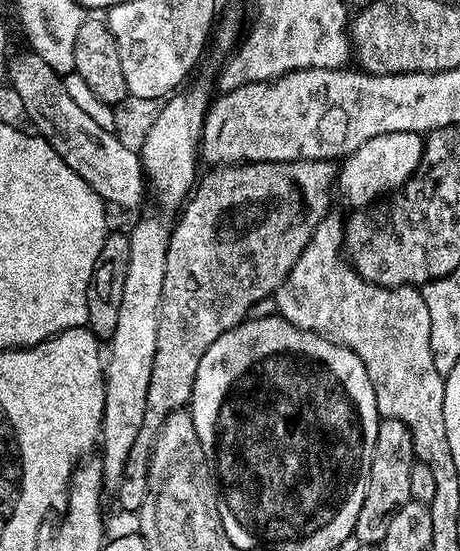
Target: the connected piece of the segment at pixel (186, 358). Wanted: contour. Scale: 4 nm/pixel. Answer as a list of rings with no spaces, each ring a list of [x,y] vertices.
[[[296,159],[295,161],[267,161],[266,163],[234,163],[232,167],[214,166],[210,175],[202,174],[199,182],[191,192],[191,198],[184,204],[180,212],[181,220],[172,224],[169,236],[169,248],[167,249],[167,273],[163,273],[163,297],[159,305],[159,342],[155,345],[155,365],[151,365],[151,385],[147,385],[147,409],[143,413],[143,429],[139,429],[139,437],[135,437],[135,445],[131,445],[131,454],[127,457],[127,469],[121,479],[119,489],[115,493],[117,503],[125,511],[140,512],[143,501],[147,497],[147,473],[153,446],[157,440],[157,434],[161,432],[163,421],[173,411],[180,411],[192,400],[193,386],[195,385],[195,373],[199,373],[199,361],[203,361],[203,353],[223,337],[232,327],[246,322],[249,310],[256,303],[261,303],[265,298],[272,296],[280,289],[281,283],[291,273],[295,261],[307,249],[307,241],[315,233],[315,229],[321,224],[322,219],[330,212],[329,194],[335,191],[335,180],[338,178],[339,167],[336,162],[327,159]]]

